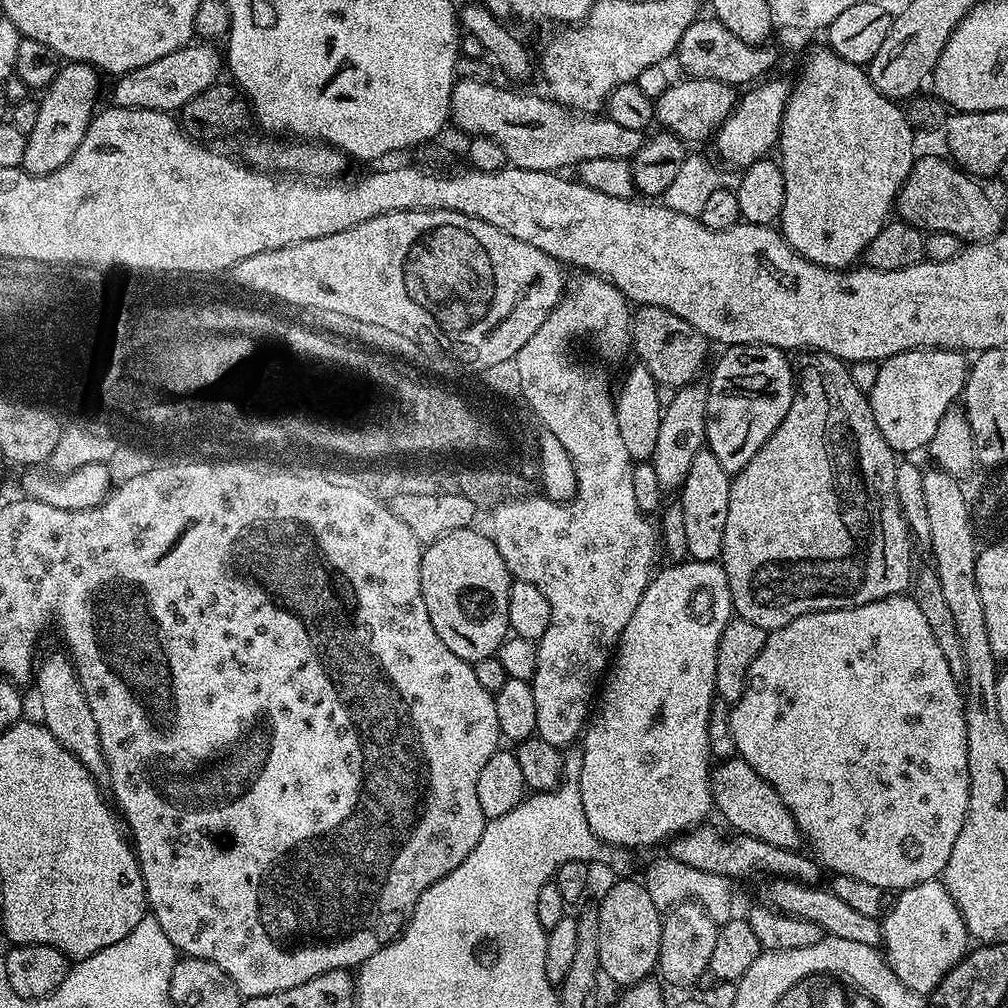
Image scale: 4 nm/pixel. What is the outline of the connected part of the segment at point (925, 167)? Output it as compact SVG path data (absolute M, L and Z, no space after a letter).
M924 155L917 159L896 196L895 215L925 233L954 234L962 242L988 240L1000 230L1002 217L999 206L984 193L980 185L983 183L979 179L969 176L955 163L945 160Z

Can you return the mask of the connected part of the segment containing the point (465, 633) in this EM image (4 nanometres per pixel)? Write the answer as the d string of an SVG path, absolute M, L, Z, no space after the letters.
M464 531L446 534L420 554L420 585L426 614L430 614L438 638L458 658L469 662L497 655L508 639L508 603L513 579L490 537Z

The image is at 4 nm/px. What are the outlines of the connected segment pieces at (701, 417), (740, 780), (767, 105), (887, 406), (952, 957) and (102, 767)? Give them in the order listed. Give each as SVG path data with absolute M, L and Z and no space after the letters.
M693 382L684 388L675 389L673 401L662 408L660 417L660 429L658 430L658 442L654 446L654 454L651 463L658 474L658 482L661 489L679 490L684 485L684 479L690 468L690 462L694 460L694 454L698 454L705 447L706 418L708 417L708 385L704 382Z
M733 758L721 760L711 769L712 803L715 811L724 815L729 829L741 836L753 836L762 842L770 842L770 846L799 849L802 844L798 822L790 814L790 810L782 802L782 798L758 775L745 760Z
M767 80L749 87L745 91L749 92L739 97L736 107L721 122L720 129L714 134L717 154L725 160L725 165L733 169L746 169L754 162L765 159L771 153L768 151L771 148L773 151L777 147L780 138L780 123L782 114L786 110L790 84L789 81L784 80Z
M912 348L880 364L878 378L874 378L874 386L866 395L874 422L878 422L878 430L882 430L882 438L893 452L927 449L942 414L961 399L969 367L969 357L955 348Z
M939 879L905 888L882 917L882 951L889 966L910 990L931 994L942 978L970 950L968 927L946 886Z
M67 651L52 652L49 656L41 655L34 668L34 685L36 696L40 699L40 716L44 728L82 762L82 766L91 774L100 786L109 783L108 763L102 750L102 738L98 738L98 722L94 722L94 710L86 702L86 694L80 685L72 657Z

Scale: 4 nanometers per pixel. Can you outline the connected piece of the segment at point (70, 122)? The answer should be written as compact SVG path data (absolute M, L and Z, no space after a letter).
M68 62L59 69L52 83L43 89L39 97L38 119L34 122L34 130L26 133L28 141L22 165L25 172L31 176L50 174L66 163L74 150L78 150L78 146L82 146L82 138L86 138L86 130L97 111L100 79L101 73L91 64Z

